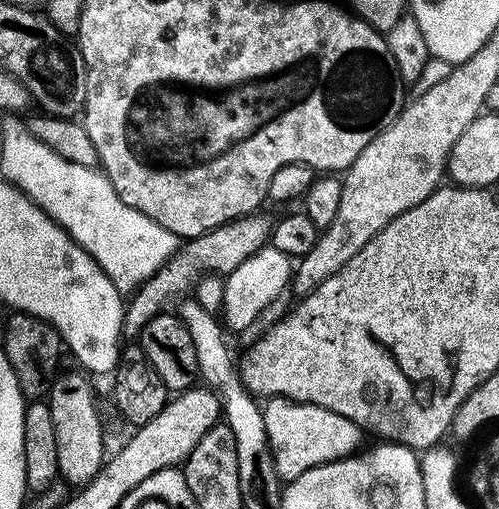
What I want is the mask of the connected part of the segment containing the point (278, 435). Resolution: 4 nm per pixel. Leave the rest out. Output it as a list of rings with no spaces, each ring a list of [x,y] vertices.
[[[272,397],[262,406],[262,410],[277,475],[284,483],[295,481],[305,475],[305,471],[318,465],[342,461],[360,448],[359,426],[345,419],[345,415],[337,415],[325,407],[307,405],[303,401],[290,401],[287,397]]]

